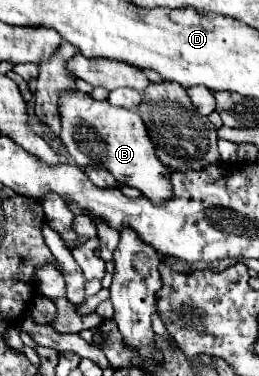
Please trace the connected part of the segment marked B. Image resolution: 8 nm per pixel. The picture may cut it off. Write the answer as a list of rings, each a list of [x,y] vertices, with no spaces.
[[[77,89],[63,91],[59,99],[61,141],[79,167],[101,165],[119,185],[129,185],[141,191],[153,205],[165,205],[173,197],[171,171],[157,159],[153,141],[145,131],[145,123],[137,113],[123,107],[113,107],[109,101],[93,101]]]

